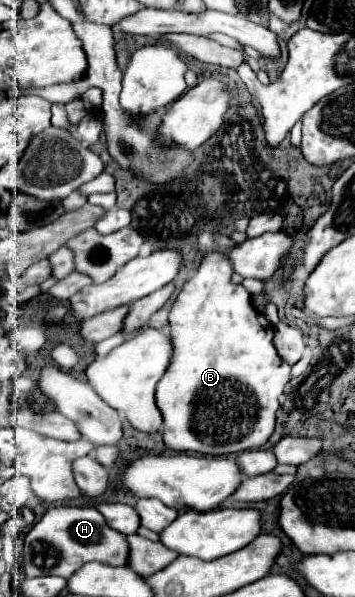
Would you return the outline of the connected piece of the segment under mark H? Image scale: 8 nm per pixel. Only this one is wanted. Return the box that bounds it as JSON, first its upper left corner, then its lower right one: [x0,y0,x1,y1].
[22,507,128,579]

